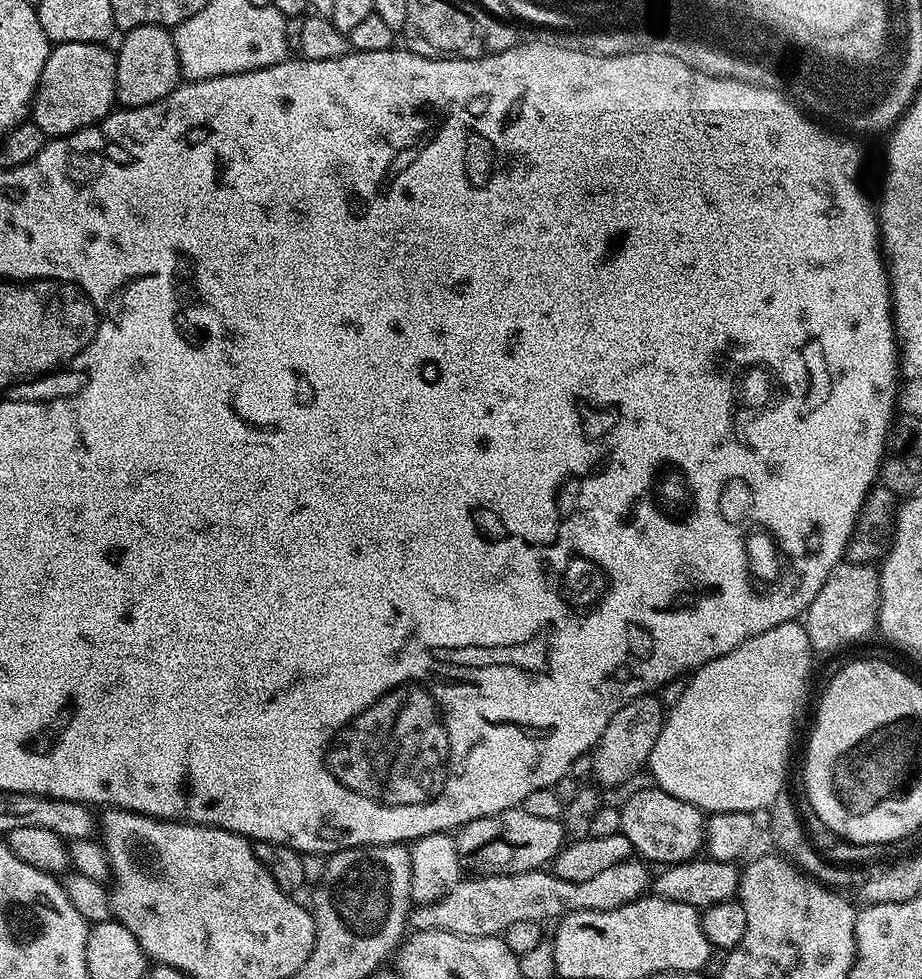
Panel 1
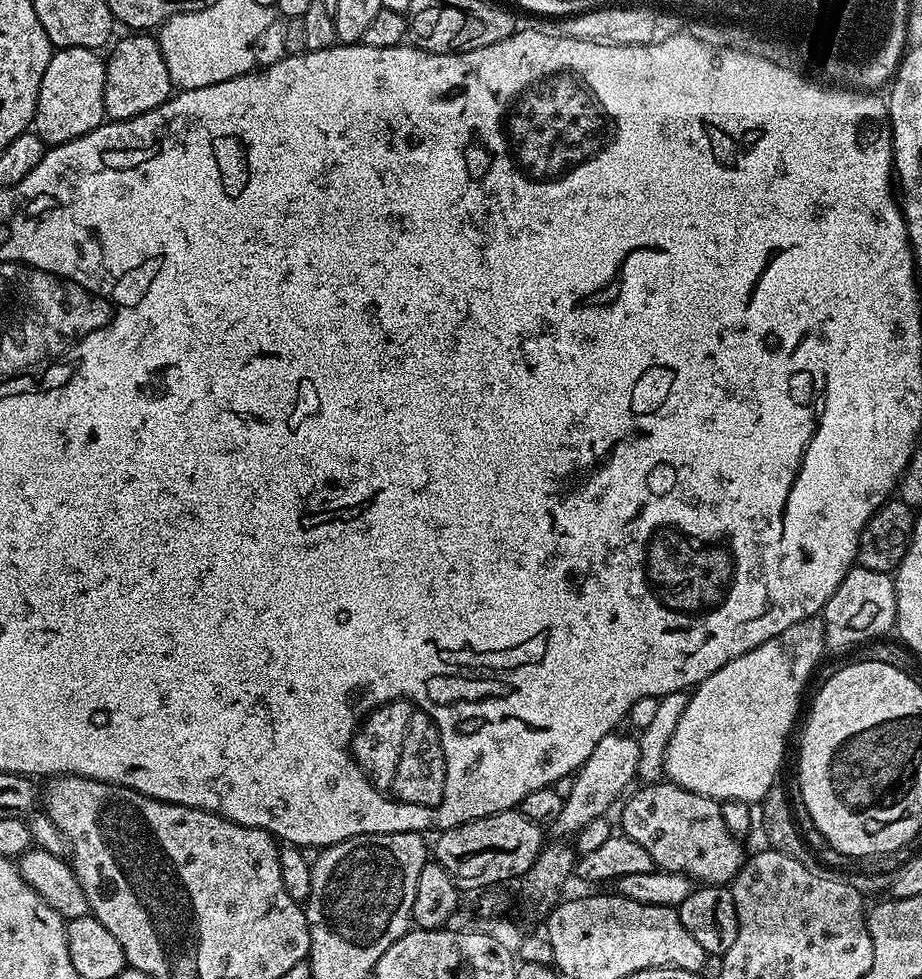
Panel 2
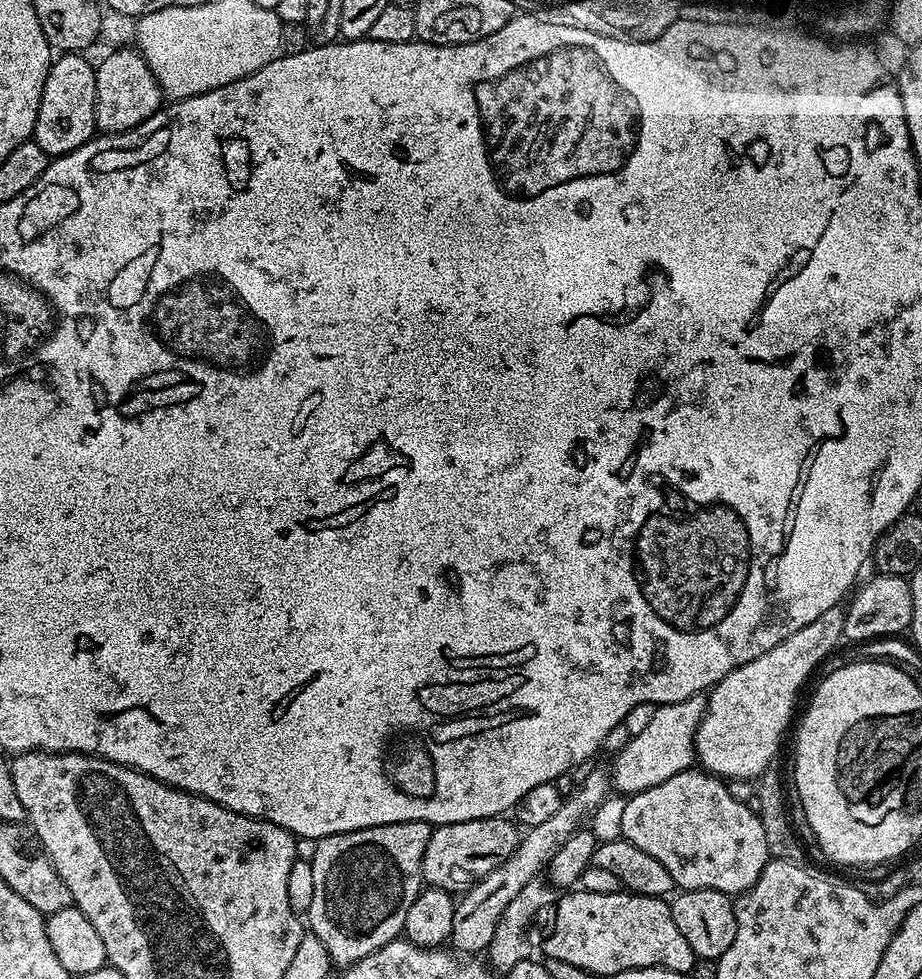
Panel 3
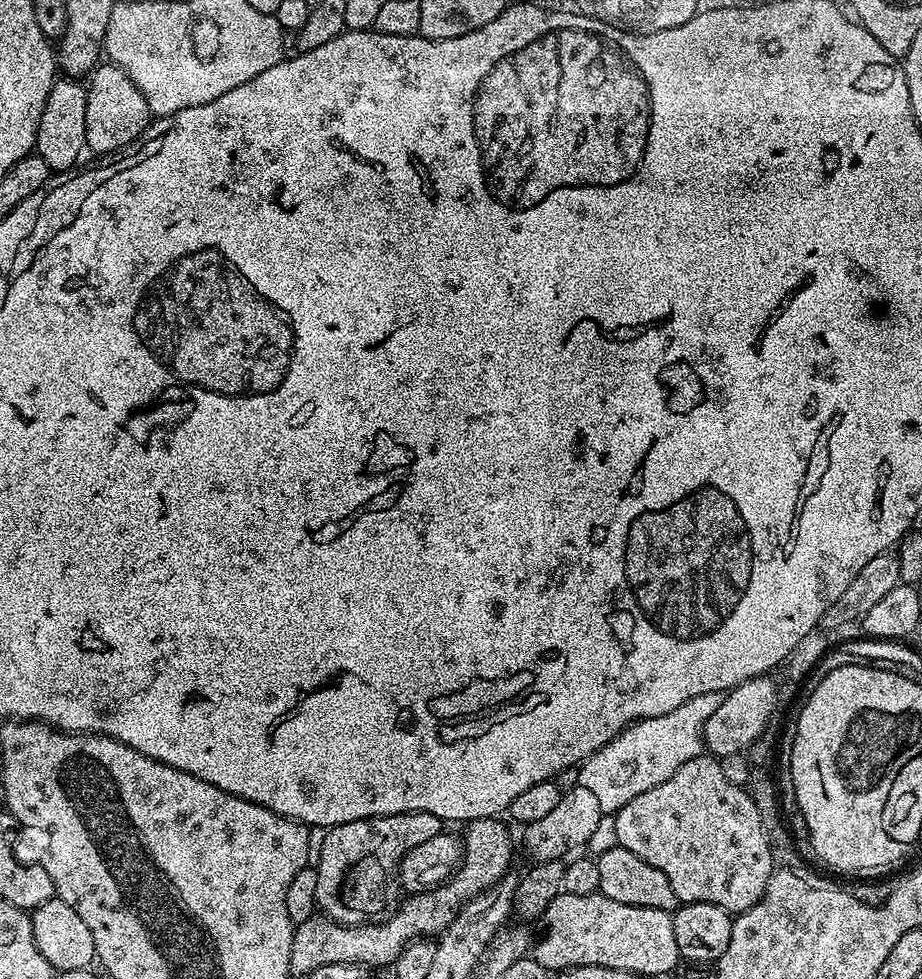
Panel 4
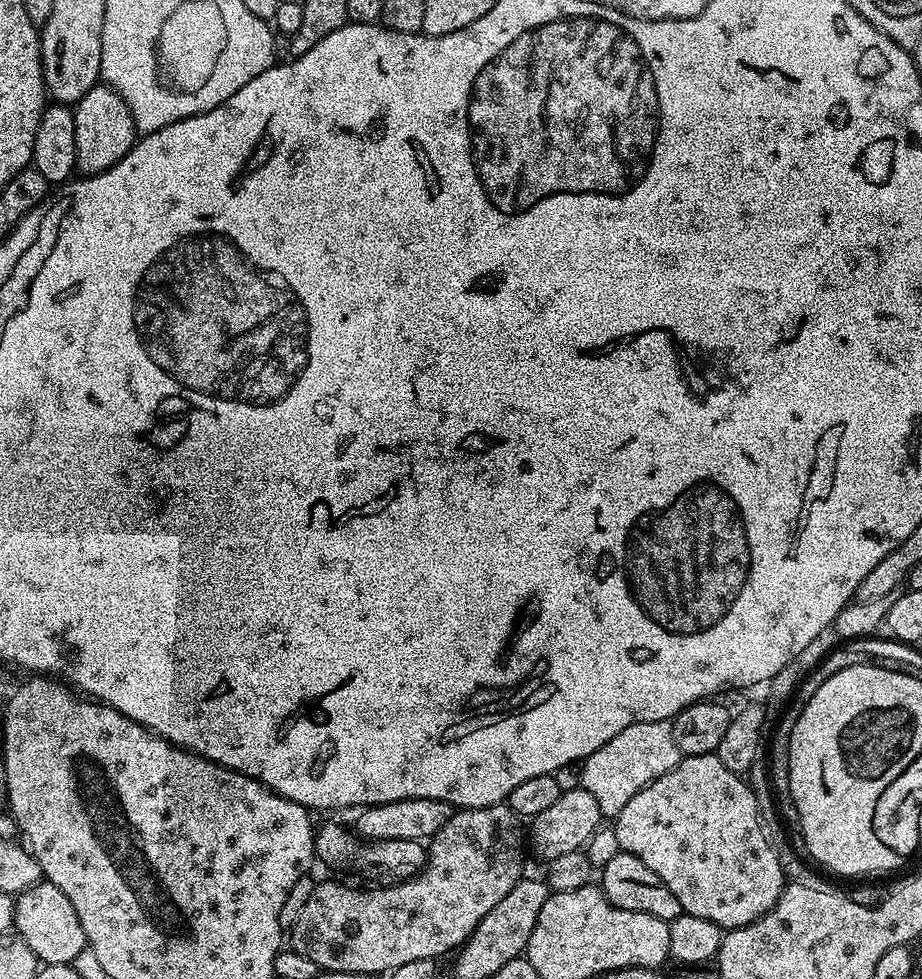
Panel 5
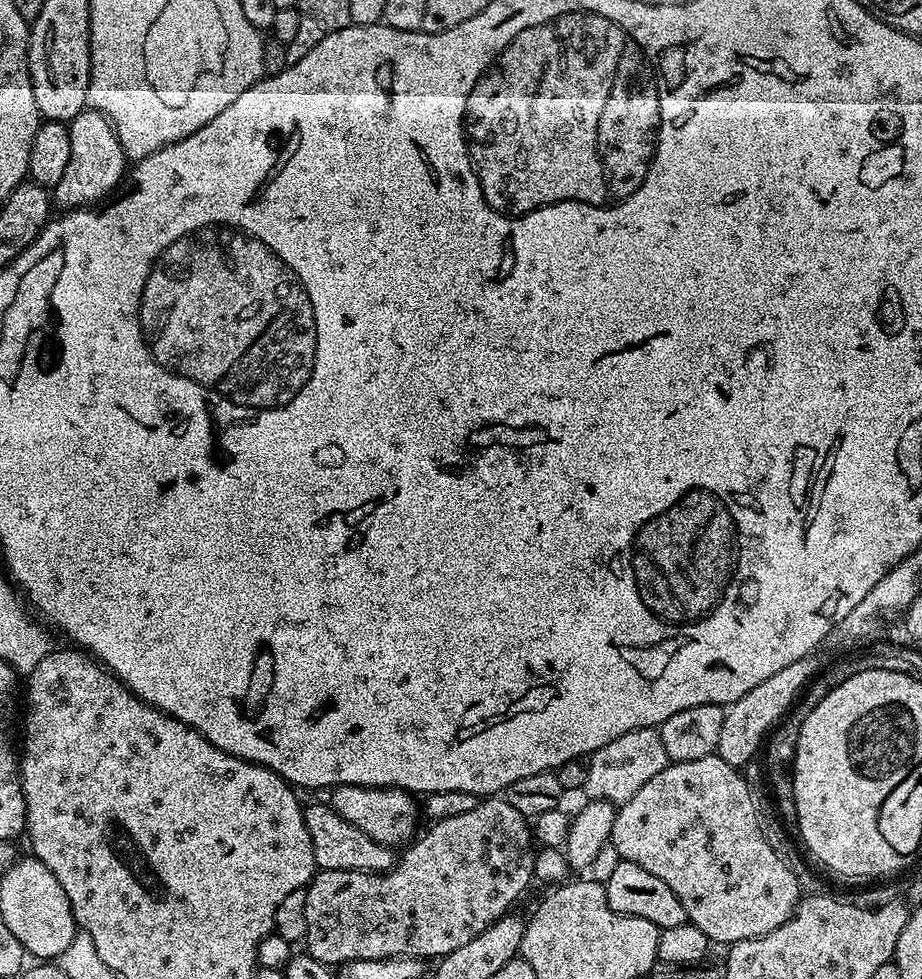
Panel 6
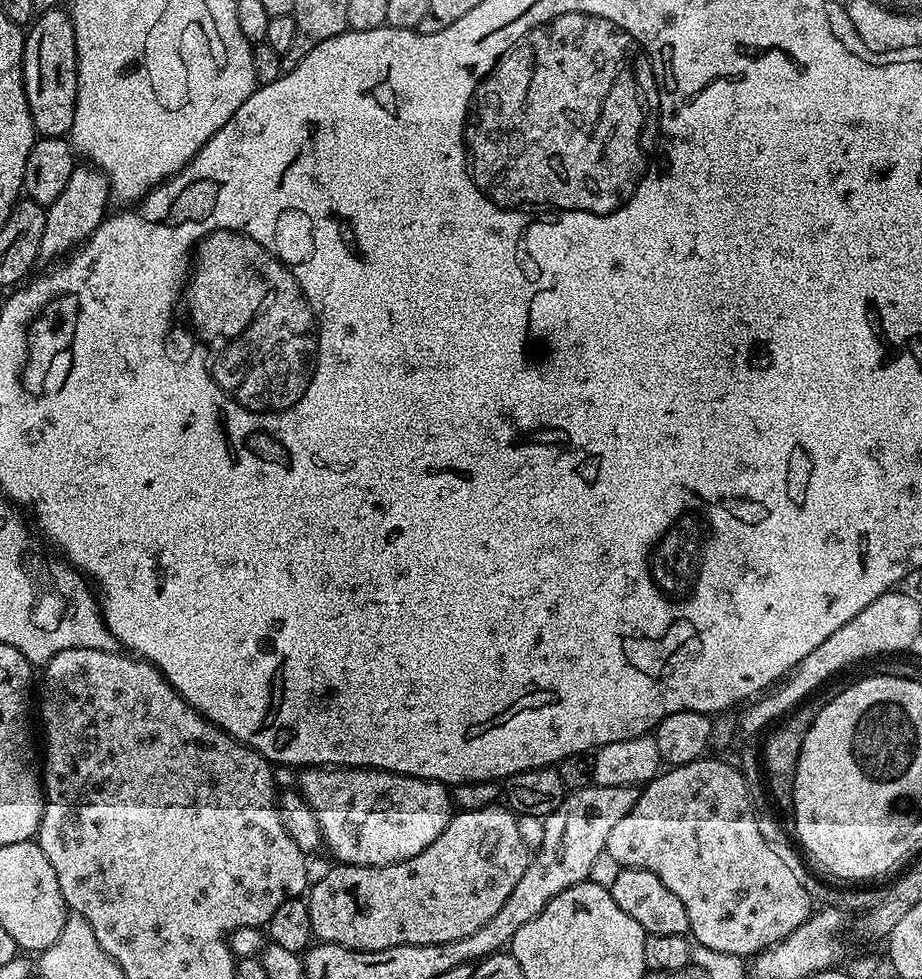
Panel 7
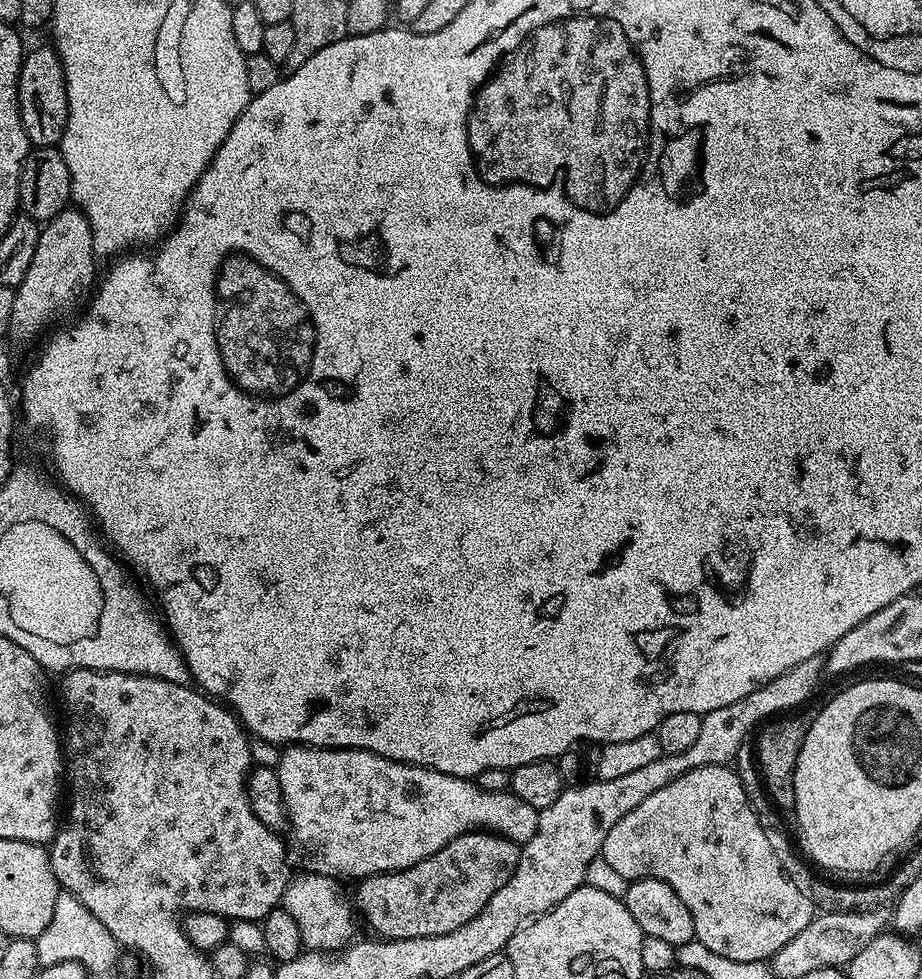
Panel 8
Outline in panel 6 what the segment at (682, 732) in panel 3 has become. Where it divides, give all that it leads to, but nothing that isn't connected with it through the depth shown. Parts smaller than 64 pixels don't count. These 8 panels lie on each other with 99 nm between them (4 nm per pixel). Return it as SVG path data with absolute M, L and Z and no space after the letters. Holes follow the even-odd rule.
M657 729L630 730L630 734L622 734L622 738L606 742L606 746L587 757L588 773L582 789L583 795L586 794L588 800L609 800L614 806L625 804L669 763L666 746L662 746L662 738Z

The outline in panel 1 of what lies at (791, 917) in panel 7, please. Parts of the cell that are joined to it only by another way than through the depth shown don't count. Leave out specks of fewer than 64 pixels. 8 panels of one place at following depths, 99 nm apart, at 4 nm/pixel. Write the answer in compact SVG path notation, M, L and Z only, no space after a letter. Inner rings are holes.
M649 786L634 794L634 798L630 798L630 802L620 809L620 817L620 831L630 838L635 855L645 861L653 860L659 866L684 864L697 859L705 851L705 813L690 802L682 802L682 798L674 798L658 787Z

